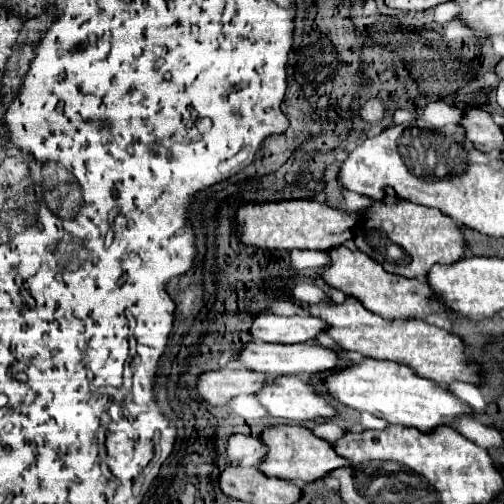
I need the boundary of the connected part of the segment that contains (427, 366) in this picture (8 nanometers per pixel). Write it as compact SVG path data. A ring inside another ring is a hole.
M283 291L283 295L293 303L297 303L301 309L305 309L309 315L327 321L325 333L341 349L407 365L409 369L415 369L415 373L419 373L421 377L433 379L437 383L451 383L451 381L465 381L473 385L479 383L477 367L473 367L467 361L461 339L445 329L439 329L421 319L383 319L367 311L359 301L355 301L355 297L345 297L343 303L333 303L329 299L323 299L313 305L313 303L297 301L291 291Z

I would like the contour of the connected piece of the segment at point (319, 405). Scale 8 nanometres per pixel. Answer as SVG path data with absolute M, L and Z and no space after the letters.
M295 375L275 377L265 383L255 397L273 417L305 421L335 415L335 409L315 391L315 387Z

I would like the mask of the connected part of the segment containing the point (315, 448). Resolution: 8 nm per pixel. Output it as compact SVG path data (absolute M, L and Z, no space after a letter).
M275 425L275 427L267 427L267 429L263 429L259 439L267 447L267 453L265 453L263 461L257 465L259 471L267 473L271 477L293 481L299 487L309 483L309 481L315 481L319 477L325 477L329 471L333 471L337 467L347 467L349 465L343 457L339 457L335 453L331 443L315 437L309 429L299 427L299 425Z

